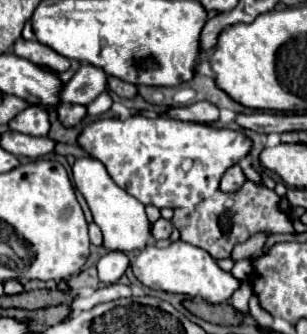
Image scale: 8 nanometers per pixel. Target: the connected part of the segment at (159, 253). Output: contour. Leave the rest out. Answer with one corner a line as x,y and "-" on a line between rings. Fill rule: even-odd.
175,241
165,249
147,245
143,251
139,251
133,257
131,269
135,277
149,289
157,289
165,293
181,293
189,297
201,297
213,305
229,303
231,295
241,287
241,281
233,277
231,271
223,271
207,251
195,245
189,245
185,241

